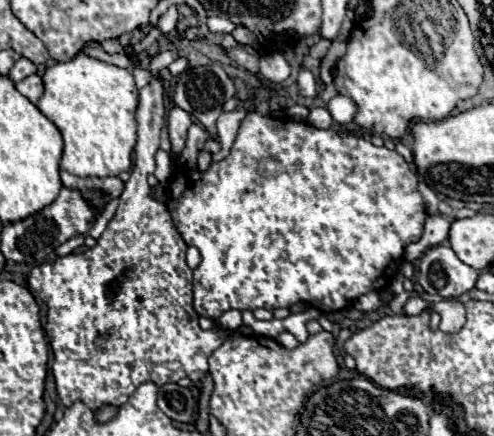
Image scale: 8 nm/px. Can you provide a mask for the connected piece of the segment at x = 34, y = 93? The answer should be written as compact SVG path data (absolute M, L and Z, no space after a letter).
M32 74L32 76L28 76L26 80L18 82L18 84L16 84L16 90L18 90L22 96L26 96L32 104L36 104L36 102L40 100L42 92L44 92L42 78L40 78L38 74Z

